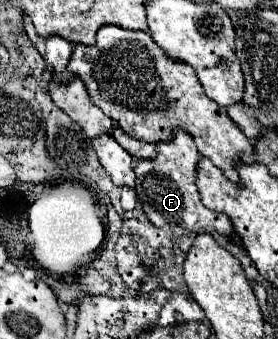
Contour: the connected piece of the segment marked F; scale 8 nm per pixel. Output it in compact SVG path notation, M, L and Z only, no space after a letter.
M177 130L175 138L171 142L159 142L157 144L157 156L153 160L139 160L135 162L135 190L139 196L139 202L143 206L143 212L161 230L167 230L171 238L181 238L187 236L187 232L197 232L203 226L213 226L221 236L233 236L235 230L231 226L231 220L221 214L213 212L203 206L197 186L195 186L195 174L199 168L199 150L193 142L193 138Z

